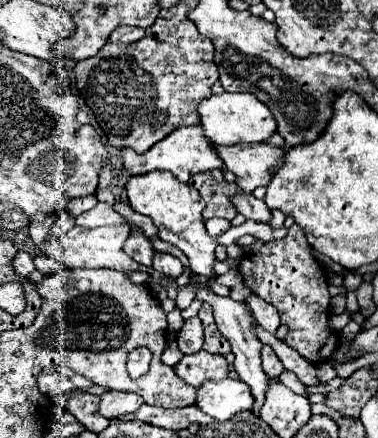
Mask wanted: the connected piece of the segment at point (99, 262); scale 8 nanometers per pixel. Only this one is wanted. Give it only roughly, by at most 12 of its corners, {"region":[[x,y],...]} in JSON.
{"region":[[128,225],[74,227],[38,247],[64,267],[144,271]]}

